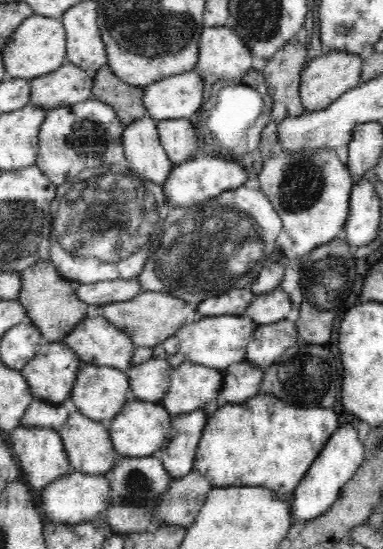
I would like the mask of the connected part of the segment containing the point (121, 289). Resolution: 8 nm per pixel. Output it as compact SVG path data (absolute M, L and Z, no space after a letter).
M107 280L97 283L76 284L77 298L87 305L104 305L130 301L140 295L140 283L136 280Z

